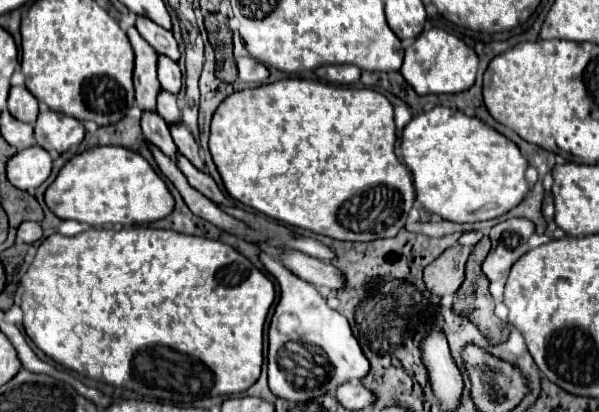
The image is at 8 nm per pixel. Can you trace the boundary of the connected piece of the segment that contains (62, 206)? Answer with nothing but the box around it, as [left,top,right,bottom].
[45,147,173,227]

